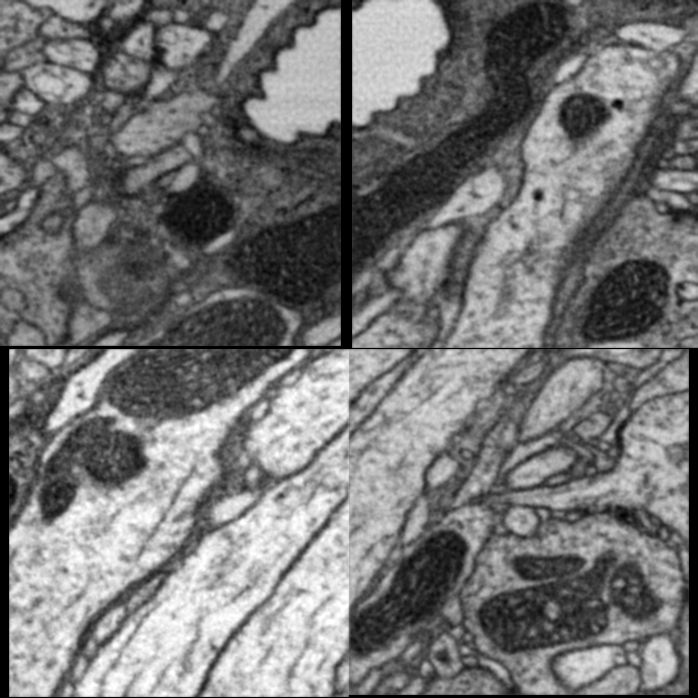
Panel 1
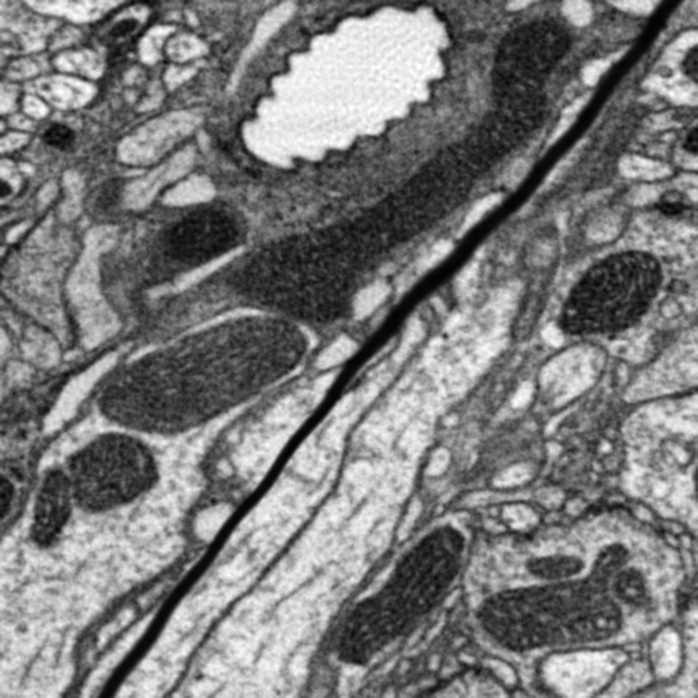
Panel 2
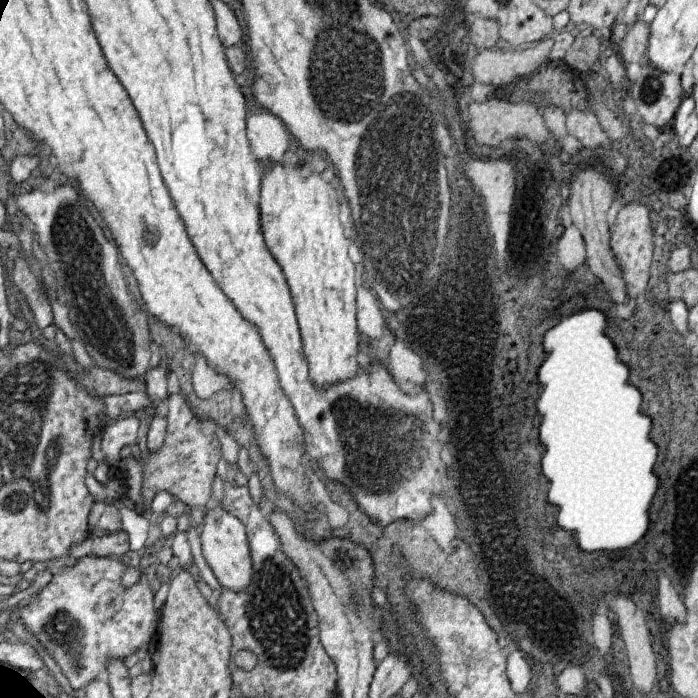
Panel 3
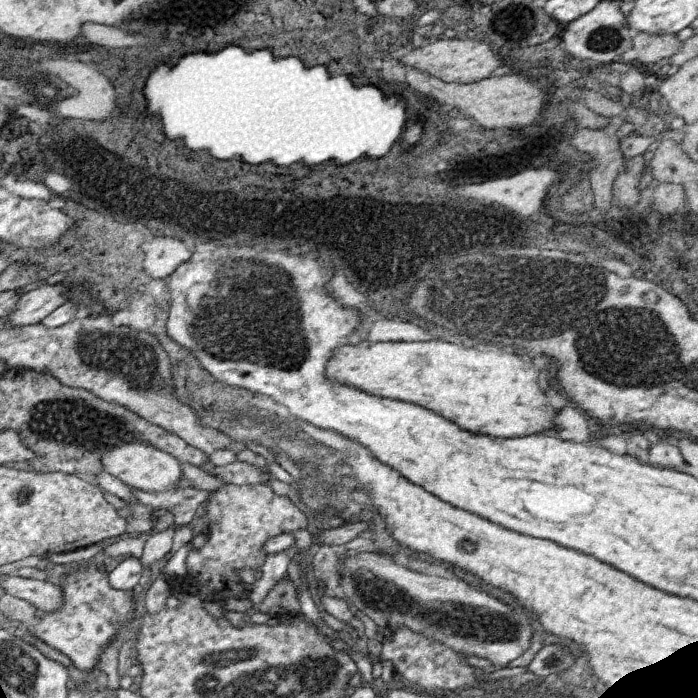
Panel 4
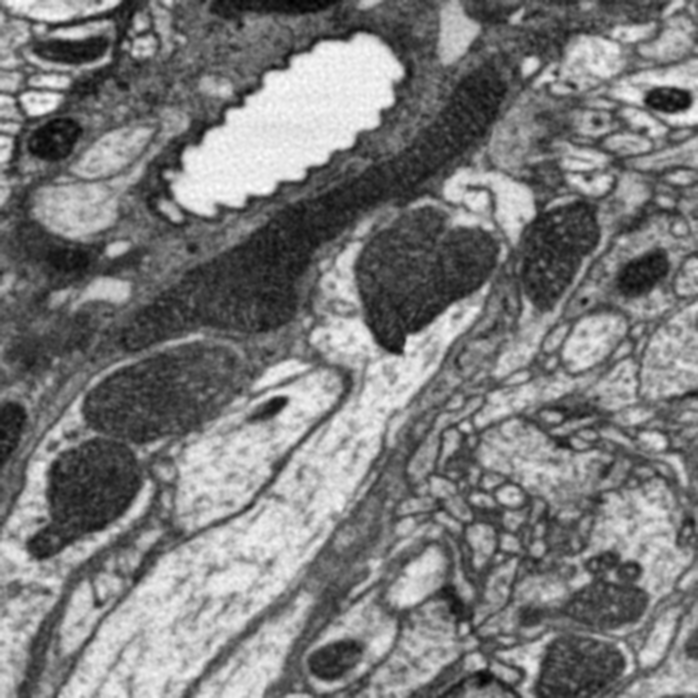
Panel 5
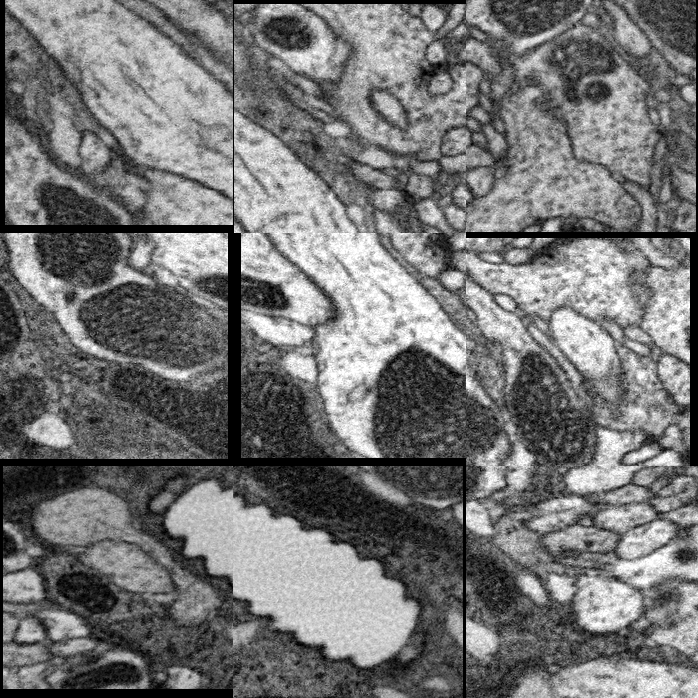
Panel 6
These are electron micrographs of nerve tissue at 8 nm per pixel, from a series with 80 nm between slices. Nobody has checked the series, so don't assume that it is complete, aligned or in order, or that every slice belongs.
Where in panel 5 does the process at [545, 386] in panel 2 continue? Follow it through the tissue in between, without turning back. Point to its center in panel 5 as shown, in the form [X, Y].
[591, 338]

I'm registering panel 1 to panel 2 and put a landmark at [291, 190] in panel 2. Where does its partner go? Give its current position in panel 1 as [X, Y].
[271, 177]

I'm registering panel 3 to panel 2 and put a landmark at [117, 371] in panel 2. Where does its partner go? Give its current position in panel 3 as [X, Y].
[436, 126]

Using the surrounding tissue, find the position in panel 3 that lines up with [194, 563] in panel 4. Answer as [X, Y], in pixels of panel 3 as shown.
[139, 508]

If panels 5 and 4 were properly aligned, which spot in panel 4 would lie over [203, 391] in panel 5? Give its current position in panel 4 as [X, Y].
[489, 313]

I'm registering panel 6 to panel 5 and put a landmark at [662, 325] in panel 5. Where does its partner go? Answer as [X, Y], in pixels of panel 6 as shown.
[648, 335]

